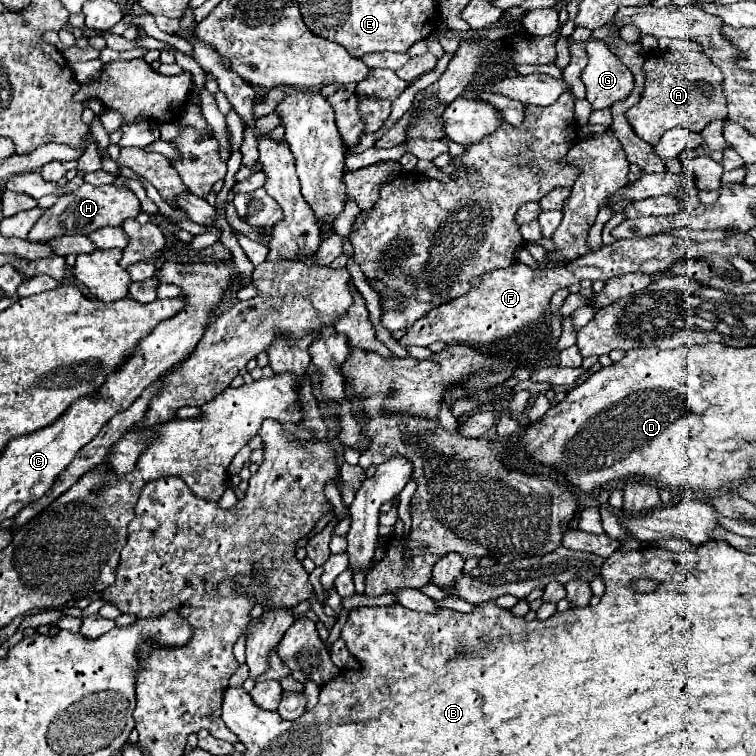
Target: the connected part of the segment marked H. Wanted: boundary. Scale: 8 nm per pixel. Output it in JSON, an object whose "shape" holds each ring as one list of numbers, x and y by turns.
{"shape":[[84,183,74,193,60,197,56,205,46,209,46,213,38,219,38,223,28,233,28,239,44,243,44,241,50,241,62,235,90,235,94,229,100,229,104,225,120,227,126,219,136,219,140,211,142,211,140,201,130,189,116,187,116,185,92,187]]}

